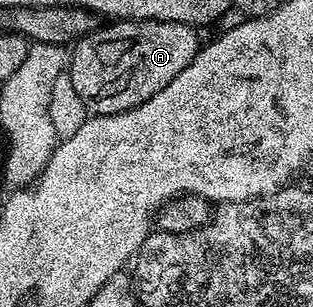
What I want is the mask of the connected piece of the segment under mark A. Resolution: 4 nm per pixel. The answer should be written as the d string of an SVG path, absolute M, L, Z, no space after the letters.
M139 19L136 21L113 21L109 25L110 27L98 26L96 31L92 31L91 34L78 39L72 48L71 58L67 64L67 73L71 77L71 85L75 85L75 93L79 93L83 105L93 115L114 115L120 111L135 109L139 105L143 105L143 101L155 97L155 93L159 93L159 89L163 89L163 85L171 85L171 81L175 81L175 77L179 77L179 73L183 73L183 69L187 69L187 65L191 65L191 61L197 56L199 50L197 35L193 32L196 30L188 23L176 23L175 21L163 21L162 19Z

